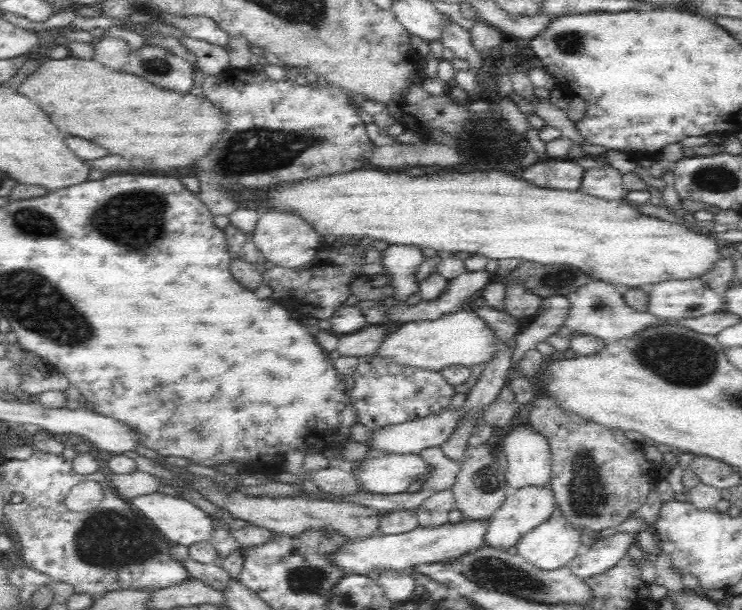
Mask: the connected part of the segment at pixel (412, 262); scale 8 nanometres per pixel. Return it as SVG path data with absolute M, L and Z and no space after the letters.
M388 245L380 253L381 274L389 278L388 286L393 288L394 299L408 300L419 291L416 271L428 256L421 248L402 245Z

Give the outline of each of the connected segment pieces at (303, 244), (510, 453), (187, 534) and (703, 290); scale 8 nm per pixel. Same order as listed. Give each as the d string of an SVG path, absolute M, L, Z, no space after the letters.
M290 211L260 212L256 229L250 240L265 260L282 268L300 268L312 264L320 255L321 239L298 213Z
M513 423L515 428L504 436L500 451L506 455L508 469L504 470L509 491L550 483L552 454L546 437L532 426Z
M153 494L150 498L147 496L140 496L128 502L133 510L136 510L150 524L156 528L158 534L166 540L170 545L183 544L190 546L196 544L198 541L206 541L210 538L212 532L212 519L192 504L190 500L183 498L174 498L174 496L164 496L164 494Z
M700 278L694 280L666 280L654 284L648 295L647 311L660 321L681 321L723 311L722 296L719 291L711 289Z

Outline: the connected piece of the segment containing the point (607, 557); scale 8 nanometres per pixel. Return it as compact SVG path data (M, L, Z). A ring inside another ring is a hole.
M620 532L595 541L586 554L577 555L569 564L572 573L578 578L589 579L590 577L604 574L611 570L626 558L628 548L635 544L636 535Z

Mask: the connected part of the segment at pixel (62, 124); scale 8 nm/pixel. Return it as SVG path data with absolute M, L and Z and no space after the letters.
M72 56L45 59L17 90L33 100L49 116L52 124L60 128L60 132L92 140L110 154L126 158L132 168L148 172L168 172L194 166L198 160L202 160L202 156L206 156L206 152L210 152L210 148L214 148L228 124L226 116L222 116L222 110L202 96L158 88L135 74L110 70L94 59L80 60Z

